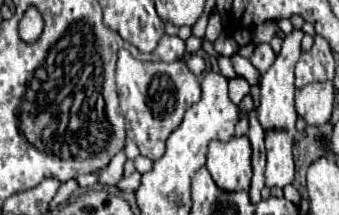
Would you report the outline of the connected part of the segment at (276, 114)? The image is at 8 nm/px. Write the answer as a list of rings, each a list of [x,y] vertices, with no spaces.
[[[293,29],[293,33],[289,33],[283,39],[283,47],[281,53],[277,55],[275,63],[269,67],[269,71],[261,77],[261,105],[259,105],[259,121],[265,129],[287,129],[289,133],[295,131],[295,121],[297,121],[297,113],[295,113],[295,85],[293,85],[293,69],[295,63],[301,57],[301,39],[303,39],[303,31],[301,29]]]

